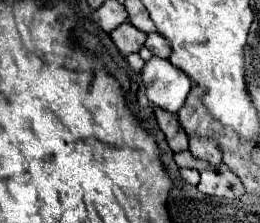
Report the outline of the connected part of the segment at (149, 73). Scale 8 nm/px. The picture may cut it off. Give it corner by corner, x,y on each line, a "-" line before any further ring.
152,57
150,61
146,61
142,69
142,79
150,103
170,113
176,113
184,105
186,95
192,87
192,81
188,79
188,75
184,75
184,71
172,67
168,59
160,57

